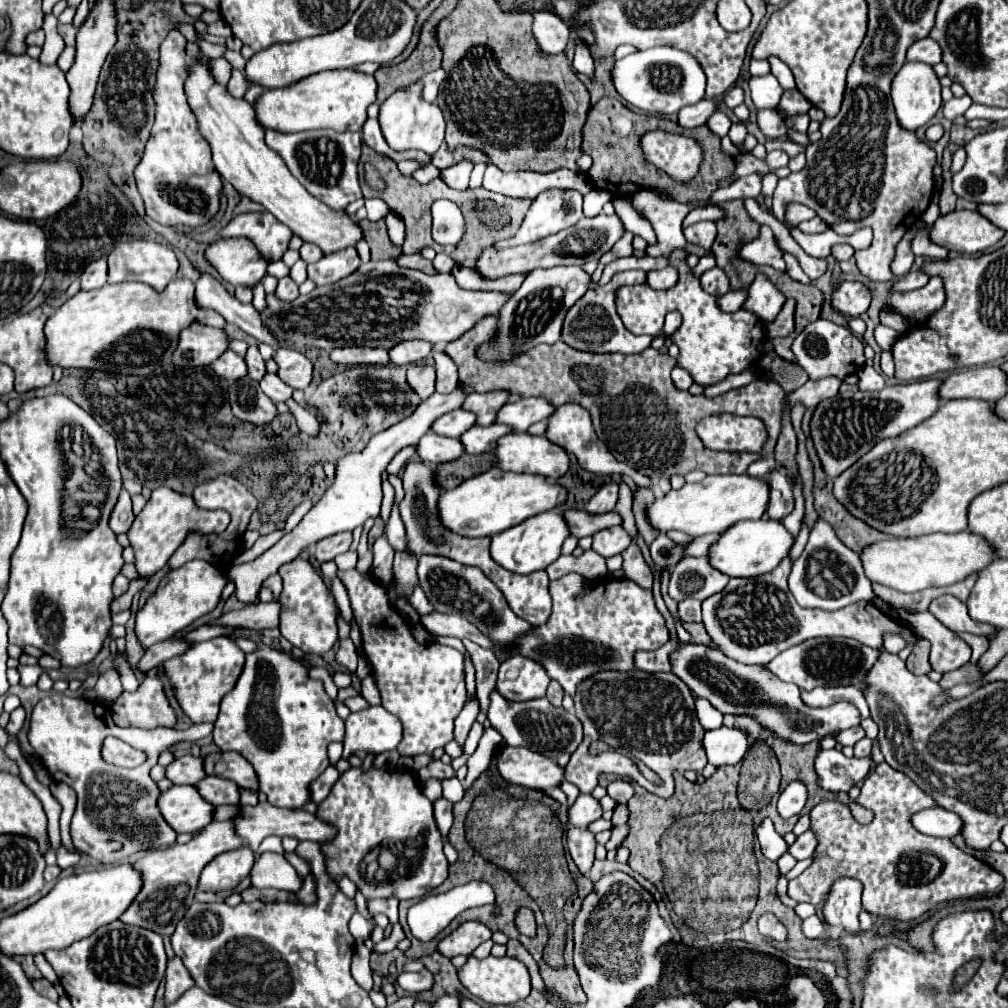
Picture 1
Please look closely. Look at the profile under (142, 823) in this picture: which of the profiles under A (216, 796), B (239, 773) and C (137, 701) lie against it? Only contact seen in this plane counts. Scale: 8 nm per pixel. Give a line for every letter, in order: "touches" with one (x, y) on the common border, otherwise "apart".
A: apart
B: apart
C: touches (136, 727)

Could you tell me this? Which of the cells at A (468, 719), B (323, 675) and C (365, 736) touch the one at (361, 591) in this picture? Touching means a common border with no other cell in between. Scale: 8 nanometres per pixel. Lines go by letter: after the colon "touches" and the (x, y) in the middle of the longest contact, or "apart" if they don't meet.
A: touches (456, 717)
B: apart
C: touches (398, 718)

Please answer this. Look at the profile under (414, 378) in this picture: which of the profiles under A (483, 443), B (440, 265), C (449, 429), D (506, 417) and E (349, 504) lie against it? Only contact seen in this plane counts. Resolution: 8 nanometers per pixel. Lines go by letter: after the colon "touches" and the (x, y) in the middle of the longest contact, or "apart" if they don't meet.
A: apart
B: apart
C: apart
D: apart
E: touches (429, 396)

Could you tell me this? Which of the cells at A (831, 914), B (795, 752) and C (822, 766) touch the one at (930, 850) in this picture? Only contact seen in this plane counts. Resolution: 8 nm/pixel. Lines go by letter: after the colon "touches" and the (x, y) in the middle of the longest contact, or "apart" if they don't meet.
A: touches (852, 878)
B: touches (832, 800)
C: touches (868, 773)

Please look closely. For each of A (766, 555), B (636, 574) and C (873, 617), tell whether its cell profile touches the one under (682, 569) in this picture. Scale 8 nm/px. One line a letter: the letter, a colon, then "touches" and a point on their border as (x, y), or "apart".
A: touches (716, 568)
B: apart
C: touches (717, 592)

